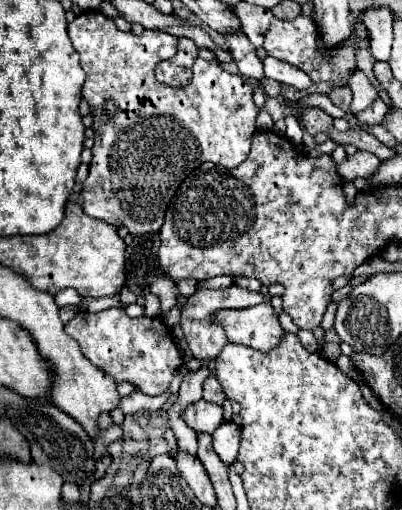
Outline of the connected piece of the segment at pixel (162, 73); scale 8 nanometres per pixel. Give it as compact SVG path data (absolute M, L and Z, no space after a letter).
M179 38L177 54L157 64L155 68L157 80L171 88L183 88L191 80L191 66L195 58L197 58L197 46L187 38Z

